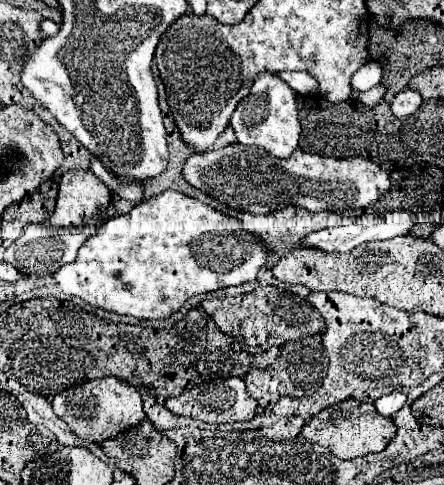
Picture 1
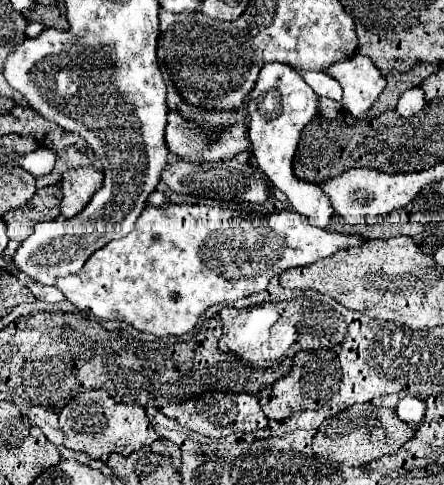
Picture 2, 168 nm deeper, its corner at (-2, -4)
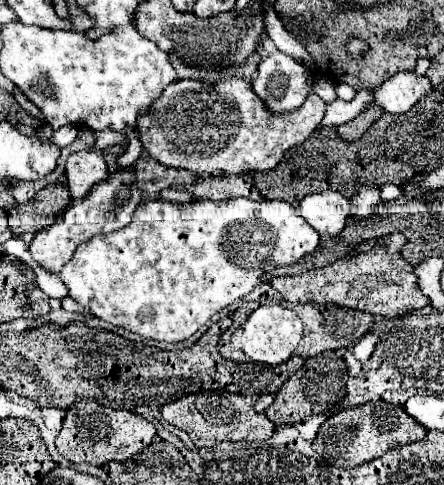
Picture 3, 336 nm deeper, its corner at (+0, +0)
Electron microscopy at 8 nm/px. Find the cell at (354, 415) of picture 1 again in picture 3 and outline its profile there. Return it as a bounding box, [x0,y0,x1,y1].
[312,400,426,468]

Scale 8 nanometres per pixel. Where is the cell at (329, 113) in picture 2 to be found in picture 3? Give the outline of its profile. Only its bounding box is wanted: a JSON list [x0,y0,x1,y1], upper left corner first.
[136,76,324,176]

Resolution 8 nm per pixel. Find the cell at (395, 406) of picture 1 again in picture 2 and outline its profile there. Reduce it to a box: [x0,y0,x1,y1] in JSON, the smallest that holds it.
[396,396,424,426]

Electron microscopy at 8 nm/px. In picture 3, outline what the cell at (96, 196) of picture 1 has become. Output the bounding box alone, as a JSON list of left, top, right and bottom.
[66,150,108,200]

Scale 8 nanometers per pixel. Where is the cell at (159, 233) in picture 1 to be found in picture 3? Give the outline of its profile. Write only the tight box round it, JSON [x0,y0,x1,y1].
[60,198,318,342]

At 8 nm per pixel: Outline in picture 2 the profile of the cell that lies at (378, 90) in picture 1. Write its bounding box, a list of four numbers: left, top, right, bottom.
[328,54,386,116]

